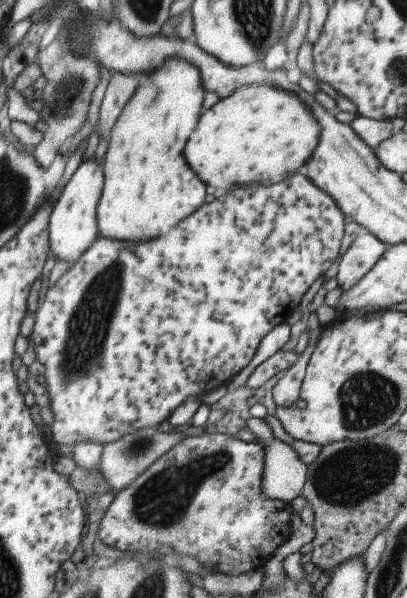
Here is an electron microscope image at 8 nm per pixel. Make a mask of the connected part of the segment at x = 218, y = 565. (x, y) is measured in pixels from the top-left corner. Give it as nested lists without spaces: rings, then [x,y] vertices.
[[[206,433],[186,437],[177,447],[174,447],[168,455],[163,456],[152,468],[149,468],[139,479],[136,479],[124,492],[118,494],[117,498],[112,502],[108,511],[103,518],[98,537],[108,546],[118,548],[122,551],[128,550],[146,550],[150,548],[150,552],[172,552],[176,551],[180,556],[193,556],[207,570],[220,571],[229,575],[241,575],[258,569],[263,569],[266,562],[276,554],[276,550],[286,542],[286,538],[290,538],[290,532],[294,532],[290,518],[295,513],[290,507],[290,503],[286,500],[272,499],[266,496],[264,492],[264,474],[266,472],[266,451],[265,446],[260,443],[250,443],[238,437],[218,433]]]

